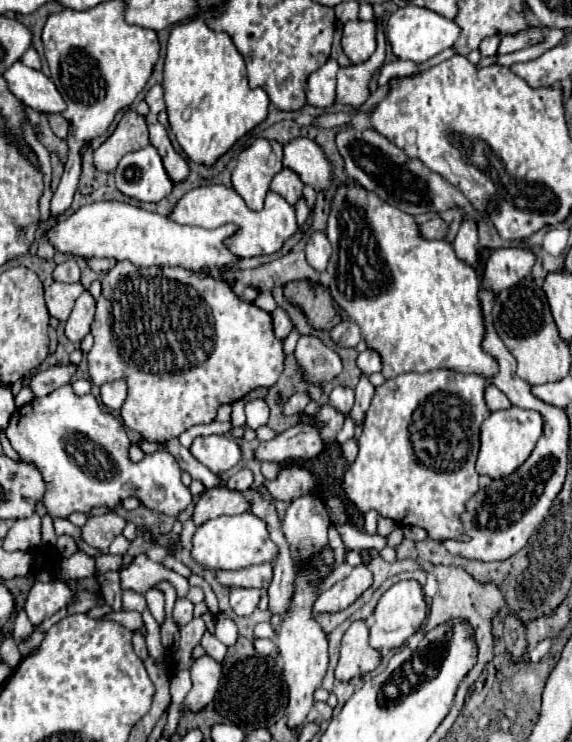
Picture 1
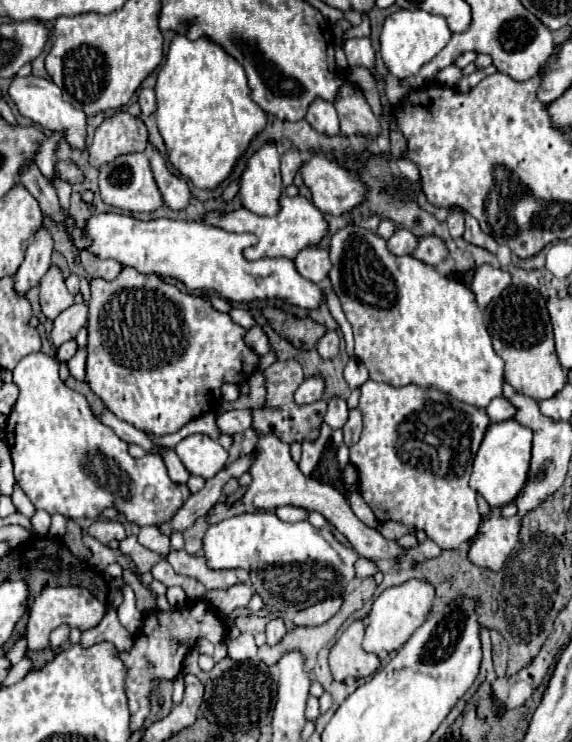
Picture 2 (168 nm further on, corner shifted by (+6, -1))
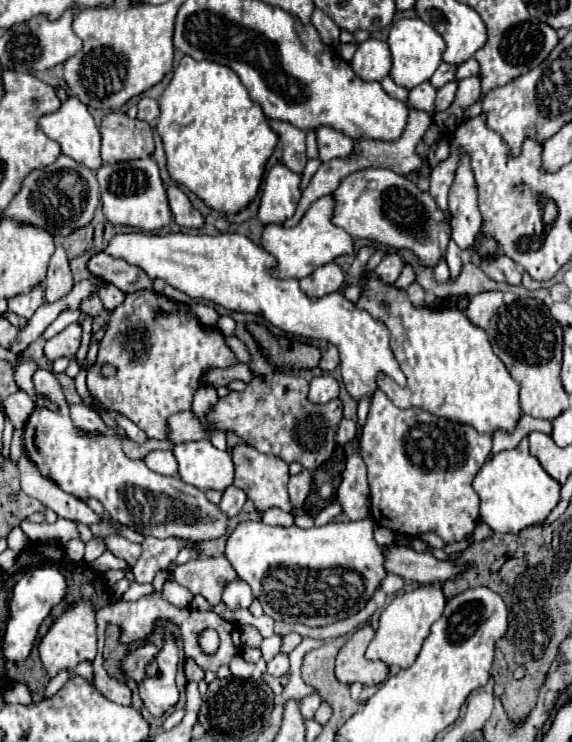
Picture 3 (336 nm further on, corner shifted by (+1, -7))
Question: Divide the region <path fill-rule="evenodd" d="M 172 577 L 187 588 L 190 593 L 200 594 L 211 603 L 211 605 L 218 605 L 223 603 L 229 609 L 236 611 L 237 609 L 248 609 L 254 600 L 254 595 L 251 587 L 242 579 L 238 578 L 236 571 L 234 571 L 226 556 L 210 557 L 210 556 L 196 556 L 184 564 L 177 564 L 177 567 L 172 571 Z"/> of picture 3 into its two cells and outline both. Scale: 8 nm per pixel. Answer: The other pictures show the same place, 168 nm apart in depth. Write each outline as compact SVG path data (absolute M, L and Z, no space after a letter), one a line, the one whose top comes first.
M196 556L187 563L177 564L172 577L193 596L203 595L211 605L218 605L225 584L236 580L238 575L226 556Z
M242 579L230 581L225 584L222 591L222 603L227 605L229 609L236 611L237 609L248 609L254 600L251 587Z

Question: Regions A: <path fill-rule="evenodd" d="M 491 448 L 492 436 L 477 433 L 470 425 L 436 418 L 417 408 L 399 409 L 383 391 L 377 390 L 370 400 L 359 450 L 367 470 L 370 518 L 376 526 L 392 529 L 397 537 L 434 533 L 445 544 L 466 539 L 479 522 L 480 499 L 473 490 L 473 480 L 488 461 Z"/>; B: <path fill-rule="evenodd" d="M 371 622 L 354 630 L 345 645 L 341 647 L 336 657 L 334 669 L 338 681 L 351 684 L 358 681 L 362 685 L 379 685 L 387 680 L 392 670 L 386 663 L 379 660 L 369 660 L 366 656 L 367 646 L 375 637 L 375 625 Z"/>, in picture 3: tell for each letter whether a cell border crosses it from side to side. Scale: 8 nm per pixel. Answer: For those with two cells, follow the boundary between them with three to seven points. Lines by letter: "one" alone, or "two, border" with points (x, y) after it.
A: one
B: one

